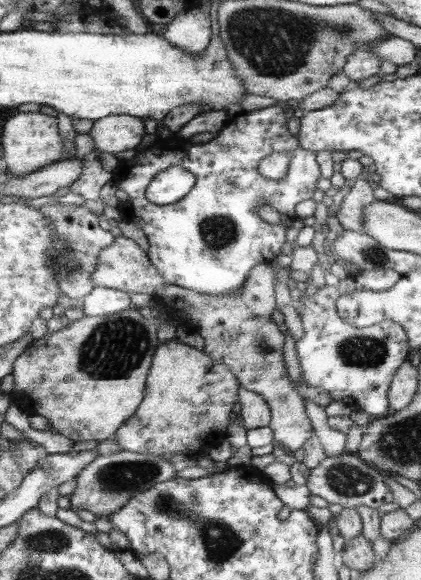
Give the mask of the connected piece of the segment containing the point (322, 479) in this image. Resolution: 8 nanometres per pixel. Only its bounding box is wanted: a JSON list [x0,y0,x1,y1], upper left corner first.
[306,453,394,509]

